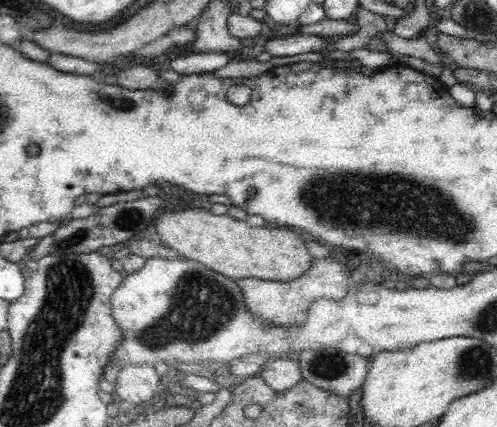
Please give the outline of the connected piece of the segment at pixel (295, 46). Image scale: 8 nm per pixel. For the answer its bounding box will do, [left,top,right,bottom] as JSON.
[263,35,329,56]

